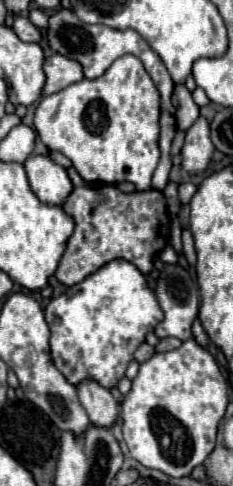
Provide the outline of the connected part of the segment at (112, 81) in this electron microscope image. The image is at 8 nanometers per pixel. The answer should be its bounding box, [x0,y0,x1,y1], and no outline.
[34,55,160,191]

